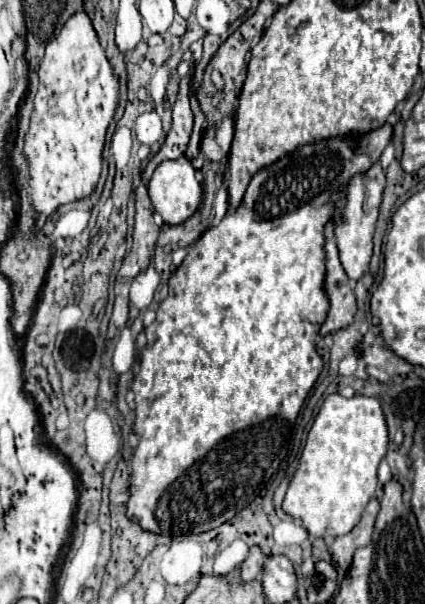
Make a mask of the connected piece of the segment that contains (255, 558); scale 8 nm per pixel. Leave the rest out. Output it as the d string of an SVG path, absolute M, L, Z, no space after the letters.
M251 547L249 557L247 557L245 563L241 565L241 579L243 579L243 583L249 583L249 581L253 581L253 579L259 579L263 561L265 561L265 555L261 553L261 549L259 549L259 547Z

